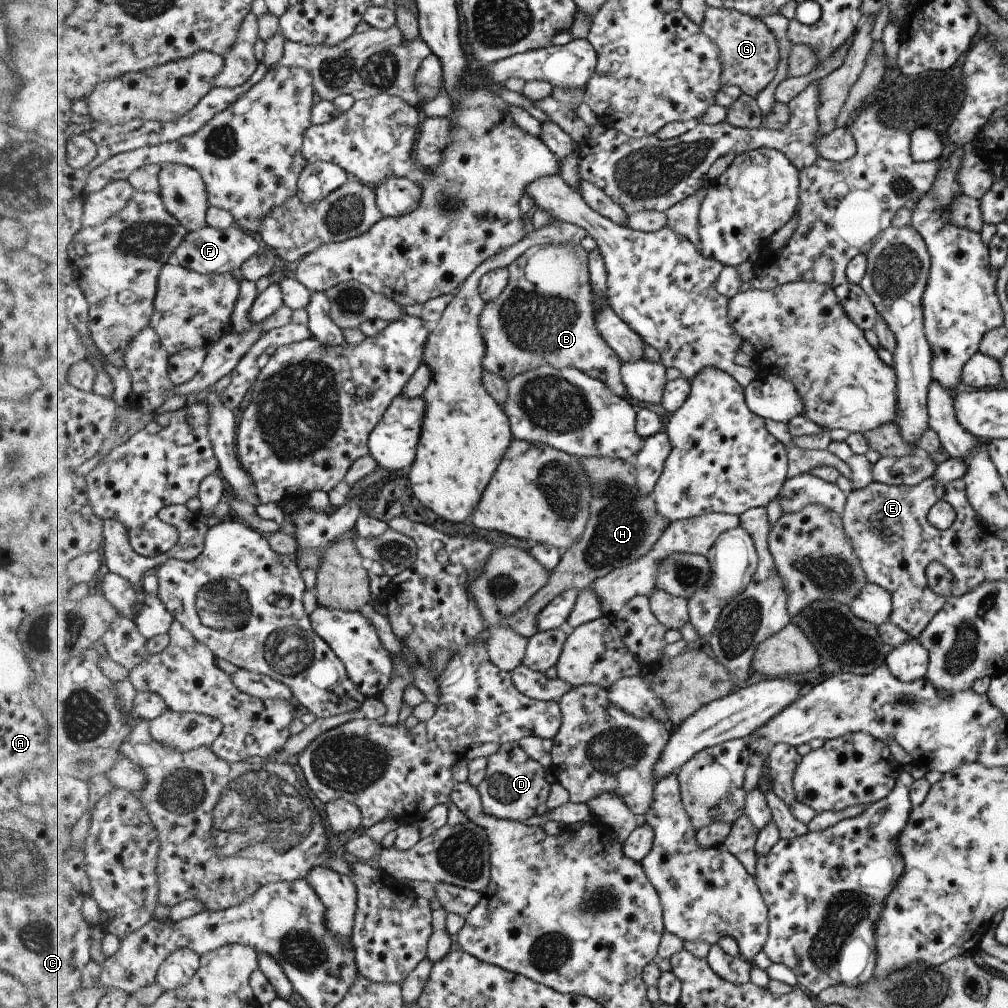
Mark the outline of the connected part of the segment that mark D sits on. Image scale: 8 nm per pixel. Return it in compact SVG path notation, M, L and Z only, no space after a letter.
M518 744L501 745L499 750L488 756L487 778L479 784L482 806L485 814L499 820L522 821L536 816L541 805L549 798L551 785L545 778L546 768L526 754Z

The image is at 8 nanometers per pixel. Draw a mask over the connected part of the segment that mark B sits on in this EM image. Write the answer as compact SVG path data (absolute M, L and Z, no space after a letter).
M549 244L532 247L508 267L510 282L497 300L488 302L480 325L486 340L486 370L501 375L507 381L523 372L551 364L555 368L579 368L592 378L605 382L621 398L630 395L623 384L623 362L611 349L599 330L596 330L596 312L605 304L593 290L590 282L589 253L582 244Z

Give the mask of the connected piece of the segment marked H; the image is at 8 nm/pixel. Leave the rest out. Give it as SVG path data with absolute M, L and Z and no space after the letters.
M609 457L581 458L581 466L585 466L587 476L593 484L593 500L591 500L591 518L587 530L575 546L571 546L562 556L561 563L551 576L549 584L545 586L527 605L517 614L505 620L527 639L538 634L537 620L539 614L547 608L555 598L566 593L571 588L581 591L591 587L599 578L608 576L613 570L624 568L629 564L649 554L663 532L672 522L663 518L657 512L657 504L653 494L639 494L637 488L637 471L633 461L618 460Z

